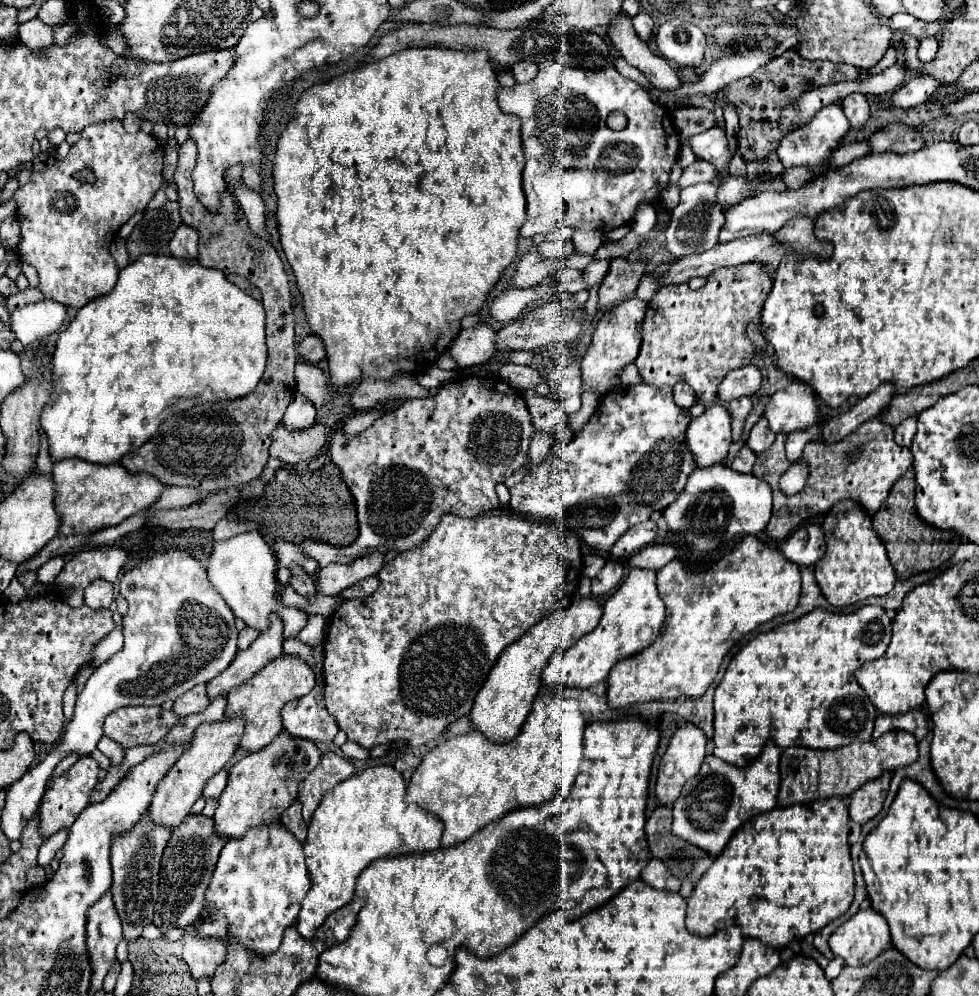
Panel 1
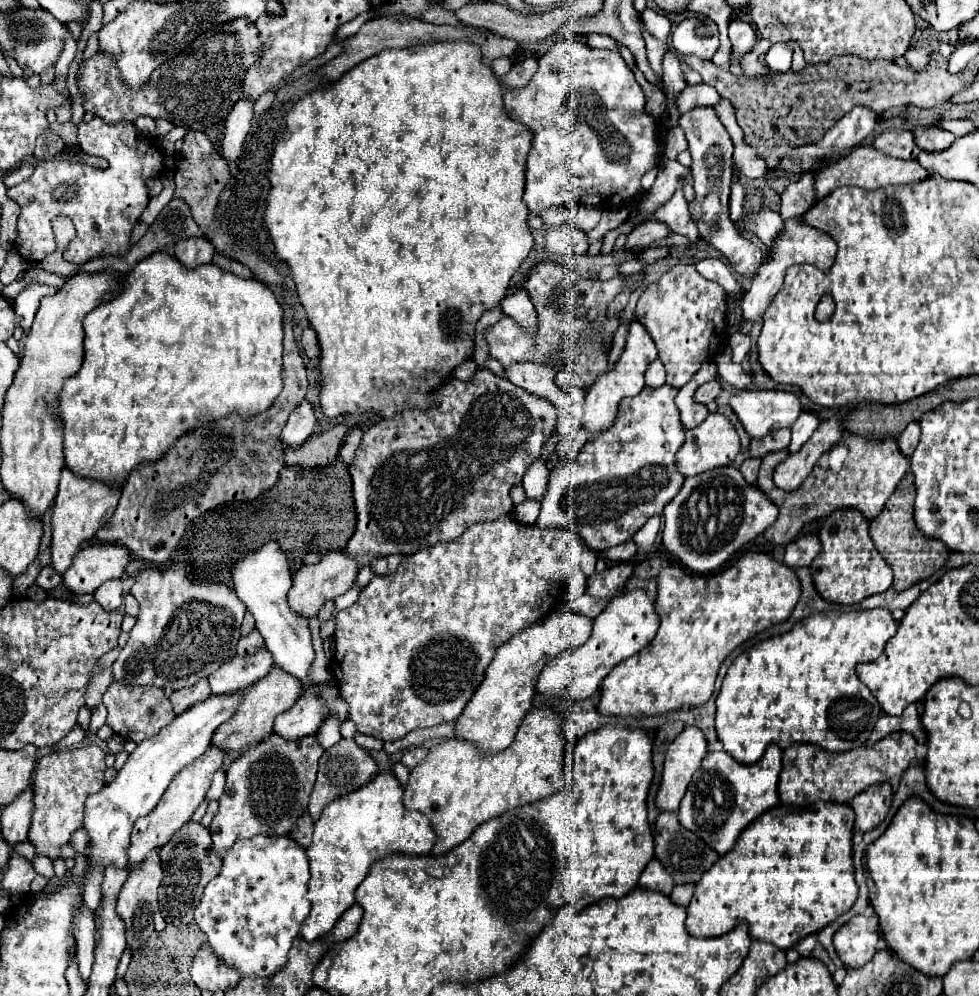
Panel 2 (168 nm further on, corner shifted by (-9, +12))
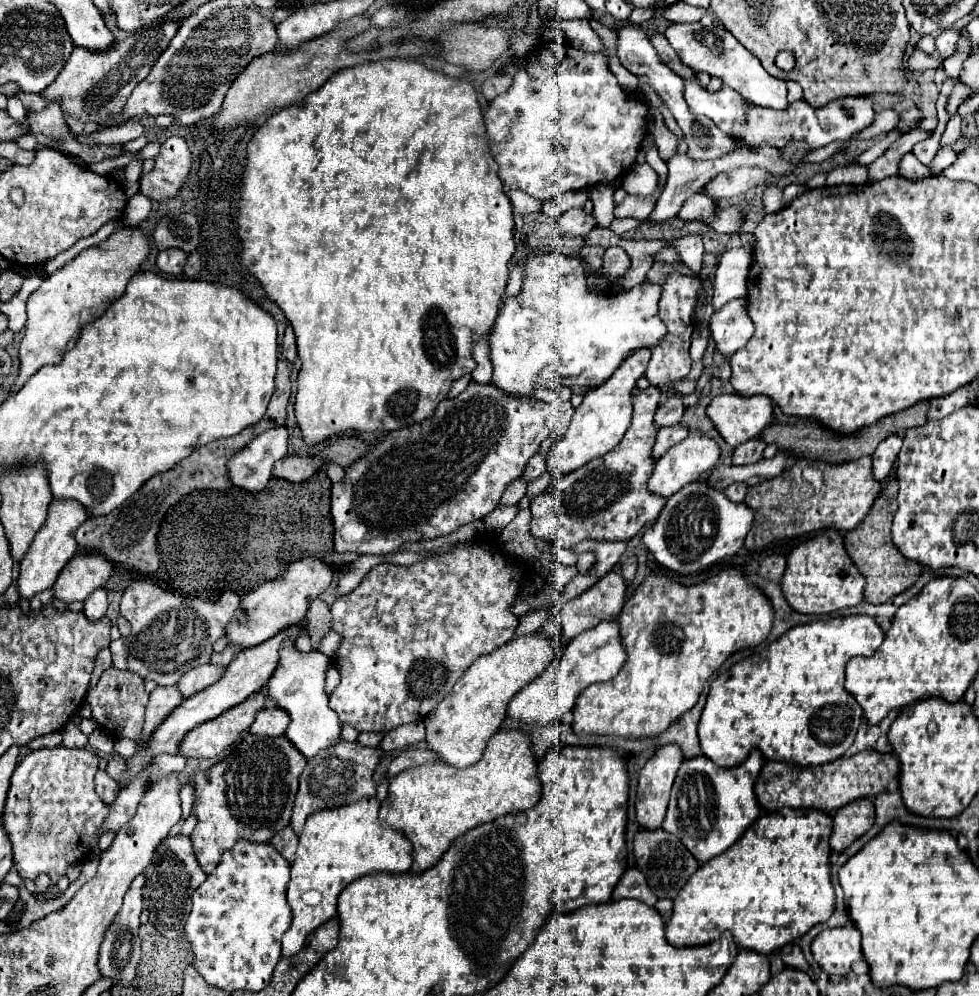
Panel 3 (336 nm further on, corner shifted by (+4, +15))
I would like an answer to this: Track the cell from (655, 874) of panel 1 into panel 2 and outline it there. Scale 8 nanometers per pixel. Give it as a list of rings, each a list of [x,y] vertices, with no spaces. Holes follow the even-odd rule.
[[[654,858],[652,862],[648,862],[648,866],[644,868],[640,880],[638,880],[638,886],[640,888],[646,888],[646,890],[656,890],[664,896],[668,896],[674,888],[672,884],[672,878],[668,876],[668,872],[662,868],[662,864]]]

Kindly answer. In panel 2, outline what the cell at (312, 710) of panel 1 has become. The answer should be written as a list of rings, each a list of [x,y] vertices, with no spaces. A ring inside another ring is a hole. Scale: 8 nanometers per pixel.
[[[324,682],[314,690],[306,690],[290,710],[276,716],[274,734],[284,740],[298,740],[316,734],[324,716],[328,716],[328,710],[336,710],[342,720],[348,718],[348,704],[330,682]]]

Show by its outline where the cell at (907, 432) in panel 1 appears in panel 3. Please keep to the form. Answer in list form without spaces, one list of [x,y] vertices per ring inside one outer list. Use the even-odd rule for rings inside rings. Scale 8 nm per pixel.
[[[897,433],[889,435],[885,441],[881,441],[877,451],[873,453],[873,473],[875,473],[875,479],[883,481],[883,479],[889,479],[893,475],[899,449],[901,449],[901,437]]]

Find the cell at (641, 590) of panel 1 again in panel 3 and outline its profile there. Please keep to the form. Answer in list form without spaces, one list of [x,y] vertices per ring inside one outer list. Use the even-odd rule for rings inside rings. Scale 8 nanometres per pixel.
[[[619,617],[615,619],[603,619],[593,629],[587,629],[573,637],[565,649],[565,653],[549,663],[541,675],[535,677],[535,681],[527,683],[509,703],[507,715],[521,719],[525,723],[555,723],[559,721],[567,711],[573,709],[579,693],[597,681],[607,681],[615,677],[615,673],[623,667],[627,659],[625,645],[621,641],[621,629],[619,629]]]

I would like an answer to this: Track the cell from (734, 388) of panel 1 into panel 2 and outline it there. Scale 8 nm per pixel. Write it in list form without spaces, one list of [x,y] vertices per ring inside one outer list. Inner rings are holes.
[[[720,378],[712,380],[710,384],[702,384],[702,388],[696,390],[694,400],[696,400],[698,404],[708,404],[708,402],[712,402],[718,394],[720,394]]]

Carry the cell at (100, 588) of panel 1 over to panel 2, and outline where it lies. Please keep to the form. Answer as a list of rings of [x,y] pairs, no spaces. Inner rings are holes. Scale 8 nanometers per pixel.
[[[108,580],[94,592],[96,602],[104,610],[118,610],[122,606],[122,582],[120,580]]]

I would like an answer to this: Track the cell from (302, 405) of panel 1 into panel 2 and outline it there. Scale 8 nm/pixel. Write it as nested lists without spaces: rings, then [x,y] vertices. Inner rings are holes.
[[[304,400],[288,418],[284,430],[282,430],[282,448],[298,448],[312,436],[316,428],[316,416],[314,408]]]

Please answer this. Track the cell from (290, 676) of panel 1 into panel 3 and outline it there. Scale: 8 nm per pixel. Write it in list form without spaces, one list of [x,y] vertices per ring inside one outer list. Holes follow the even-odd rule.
[[[253,693],[241,705],[225,711],[223,715],[197,725],[187,733],[179,755],[183,757],[217,757],[223,749],[233,745],[243,731],[247,731],[255,719],[255,715],[265,707],[265,695]]]

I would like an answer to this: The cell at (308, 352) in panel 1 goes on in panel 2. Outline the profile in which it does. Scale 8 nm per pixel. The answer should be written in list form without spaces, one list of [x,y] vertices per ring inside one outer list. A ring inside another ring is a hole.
[[[304,328],[302,338],[300,338],[300,346],[302,346],[302,352],[304,352],[308,358],[318,358],[318,356],[320,356],[318,340],[316,340],[316,334],[314,334],[312,328]]]

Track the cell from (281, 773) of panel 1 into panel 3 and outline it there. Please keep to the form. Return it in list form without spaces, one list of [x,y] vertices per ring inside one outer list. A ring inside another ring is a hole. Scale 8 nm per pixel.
[[[247,733],[235,747],[233,755],[215,763],[205,773],[193,777],[197,827],[191,833],[195,857],[205,873],[211,873],[223,851],[231,849],[237,839],[271,841],[271,837],[289,825],[297,779],[305,769],[307,759],[295,745],[283,737],[255,737]]]

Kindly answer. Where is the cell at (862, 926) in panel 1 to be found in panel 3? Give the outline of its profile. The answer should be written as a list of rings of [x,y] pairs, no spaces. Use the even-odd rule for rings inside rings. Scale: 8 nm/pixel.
[[[853,925],[825,929],[811,945],[815,961],[829,975],[847,975],[851,965],[863,957],[861,933]]]

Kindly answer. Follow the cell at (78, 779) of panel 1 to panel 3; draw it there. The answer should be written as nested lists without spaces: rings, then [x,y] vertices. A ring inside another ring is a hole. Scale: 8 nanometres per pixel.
[[[63,745],[53,749],[37,749],[27,753],[17,765],[11,787],[7,795],[7,805],[3,813],[3,827],[9,833],[13,851],[15,851],[15,867],[23,879],[35,879],[39,873],[47,873],[51,877],[51,885],[57,883],[69,863],[79,863],[89,853],[89,843],[109,813],[109,807],[95,795],[93,777],[97,773],[99,757],[91,749],[67,749]]]

